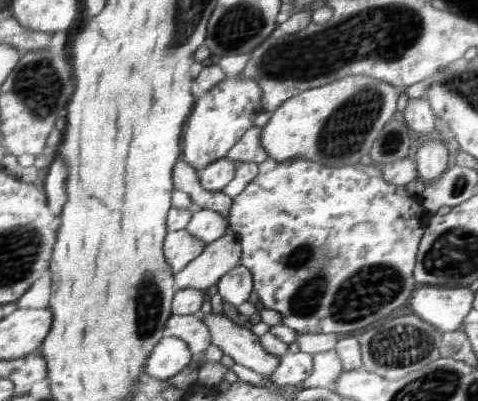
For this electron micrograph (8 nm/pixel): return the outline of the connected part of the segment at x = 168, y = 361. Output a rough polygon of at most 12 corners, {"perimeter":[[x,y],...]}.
{"perimeter":[[164,337],[151,351],[145,373],[164,381],[193,359],[190,345]]}

